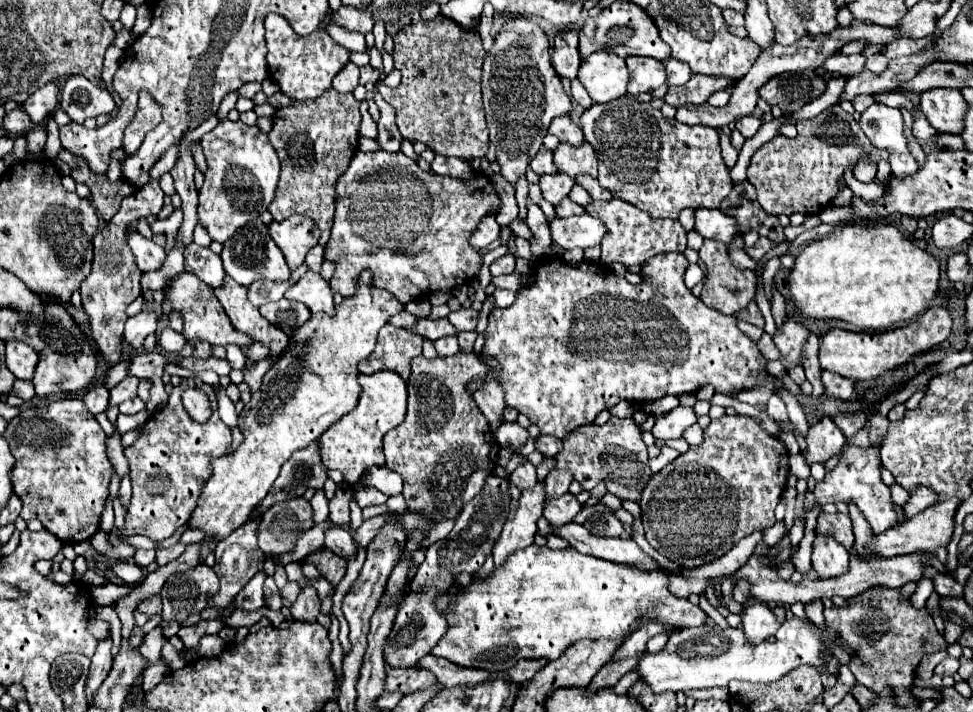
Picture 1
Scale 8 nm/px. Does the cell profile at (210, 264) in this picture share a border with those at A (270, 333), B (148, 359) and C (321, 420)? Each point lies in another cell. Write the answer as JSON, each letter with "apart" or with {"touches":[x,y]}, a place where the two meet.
{"A":{"touches":[222,284]},"B":"apart","C":"apart"}

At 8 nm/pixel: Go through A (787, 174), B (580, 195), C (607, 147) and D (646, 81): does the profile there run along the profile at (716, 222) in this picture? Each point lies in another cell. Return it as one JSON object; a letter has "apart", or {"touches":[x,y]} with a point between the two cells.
{"A":"apart","B":"apart","C":{"touches":[706,207]},"D":"apart"}

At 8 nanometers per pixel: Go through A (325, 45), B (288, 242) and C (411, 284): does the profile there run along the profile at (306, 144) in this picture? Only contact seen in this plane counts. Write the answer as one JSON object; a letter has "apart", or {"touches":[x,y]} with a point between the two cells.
{"A":{"touches":[312,98]},"B":{"touches":[301,214]},"C":{"touches":[335,189]}}

